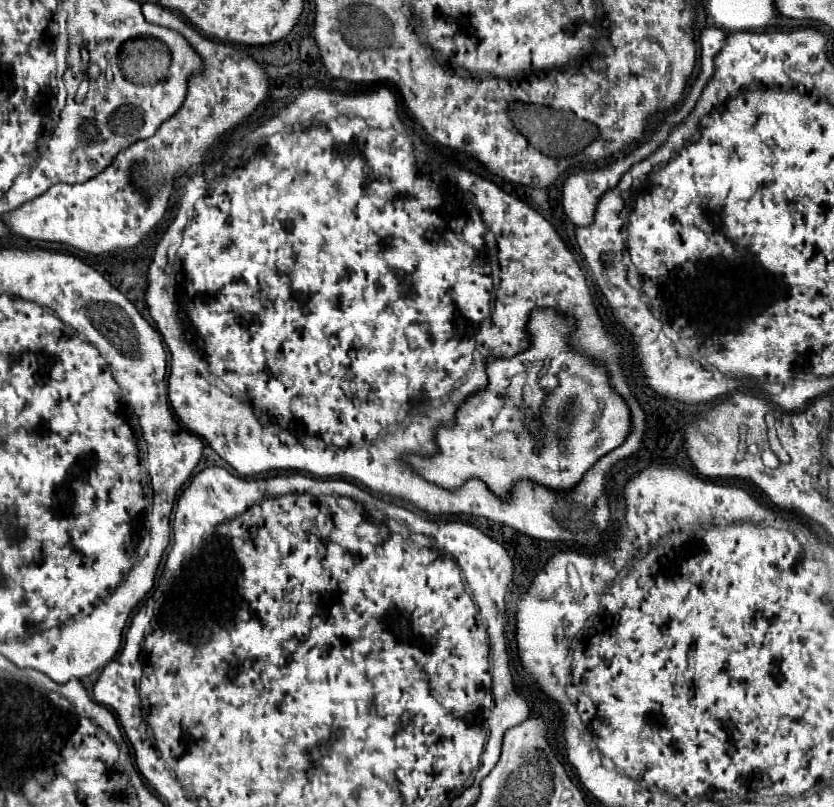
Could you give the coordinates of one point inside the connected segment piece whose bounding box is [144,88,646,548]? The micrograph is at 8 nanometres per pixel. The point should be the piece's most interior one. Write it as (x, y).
(394, 352)

